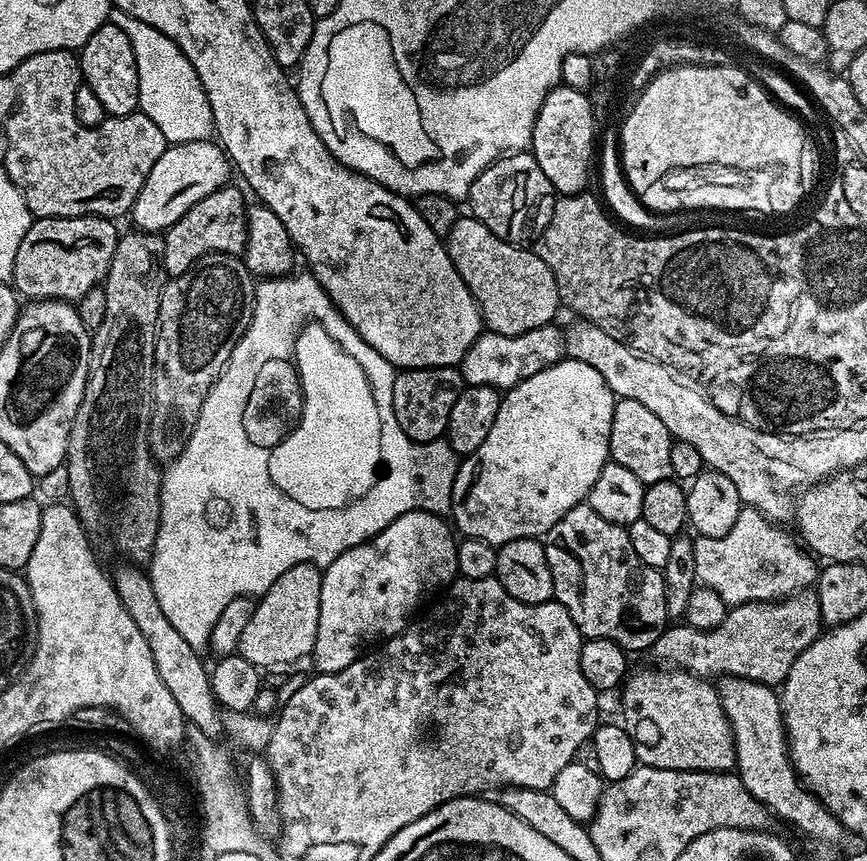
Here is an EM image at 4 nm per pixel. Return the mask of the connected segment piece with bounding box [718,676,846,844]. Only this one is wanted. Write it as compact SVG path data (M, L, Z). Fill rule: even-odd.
M722 676L718 680L718 691L722 710L734 734L734 772L740 777L742 786L746 786L746 790L750 790L750 794L754 794L754 798L762 802L777 821L785 820L806 839L816 844L838 843L846 836L844 825L820 801L820 797L808 791L788 757L788 735L784 732L784 712L780 709L777 689L746 678Z

